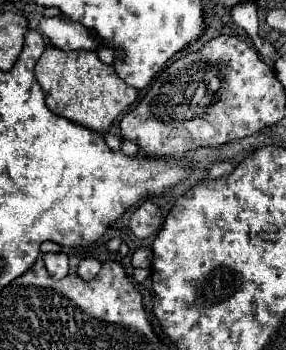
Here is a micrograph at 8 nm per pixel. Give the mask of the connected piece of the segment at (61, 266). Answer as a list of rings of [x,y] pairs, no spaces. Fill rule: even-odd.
[[[43,253],[41,259],[51,277],[63,279],[69,273],[69,257],[65,253]]]

